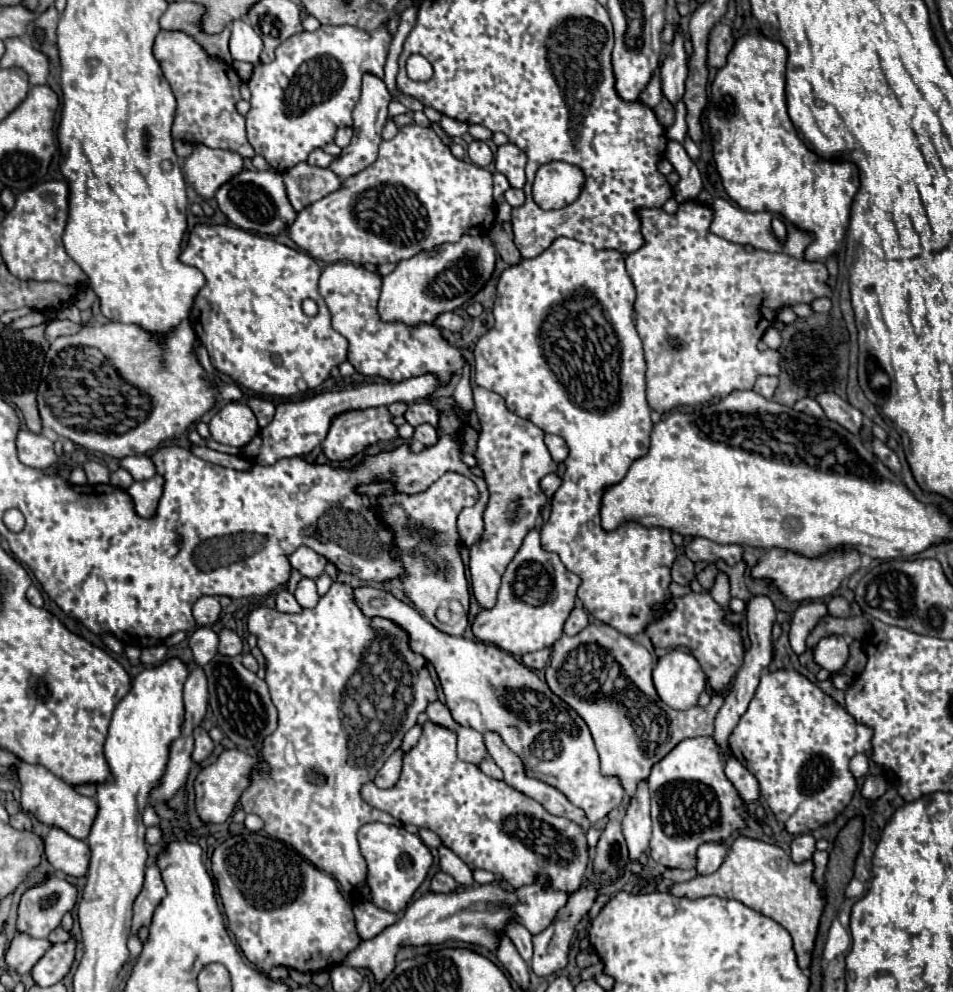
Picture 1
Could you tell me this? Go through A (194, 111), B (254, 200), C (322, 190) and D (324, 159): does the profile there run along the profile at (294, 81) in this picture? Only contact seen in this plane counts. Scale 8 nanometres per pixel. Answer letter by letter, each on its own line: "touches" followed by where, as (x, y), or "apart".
A: touches (247, 137)
B: touches (276, 170)
C: touches (294, 165)
D: touches (312, 151)

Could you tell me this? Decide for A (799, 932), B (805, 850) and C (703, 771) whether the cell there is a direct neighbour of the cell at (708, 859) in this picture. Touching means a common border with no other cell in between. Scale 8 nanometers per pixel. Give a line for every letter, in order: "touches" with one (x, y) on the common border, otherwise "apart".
A: touches (717, 869)
B: apart
C: touches (700, 845)

